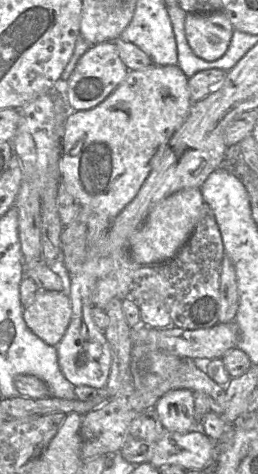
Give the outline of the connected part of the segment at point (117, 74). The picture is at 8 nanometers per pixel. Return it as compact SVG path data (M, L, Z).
M105 41L92 45L83 54L68 81L58 85L58 90L65 93L71 111L90 110L103 102L125 79L128 72L116 42Z

